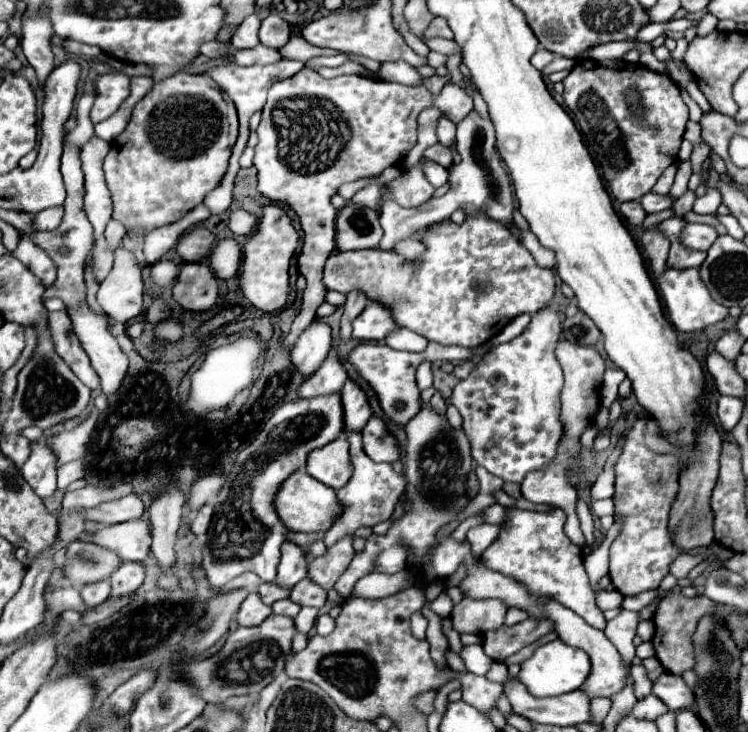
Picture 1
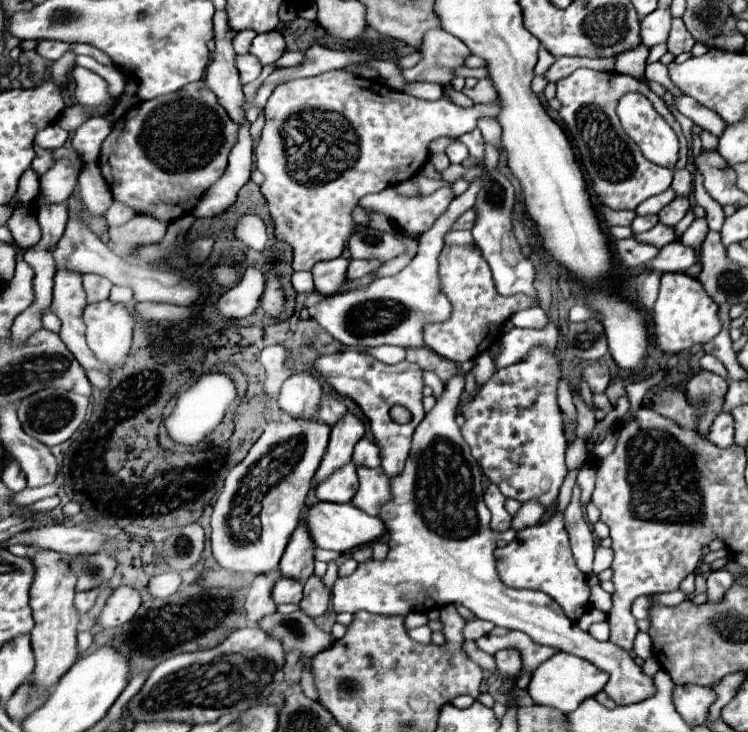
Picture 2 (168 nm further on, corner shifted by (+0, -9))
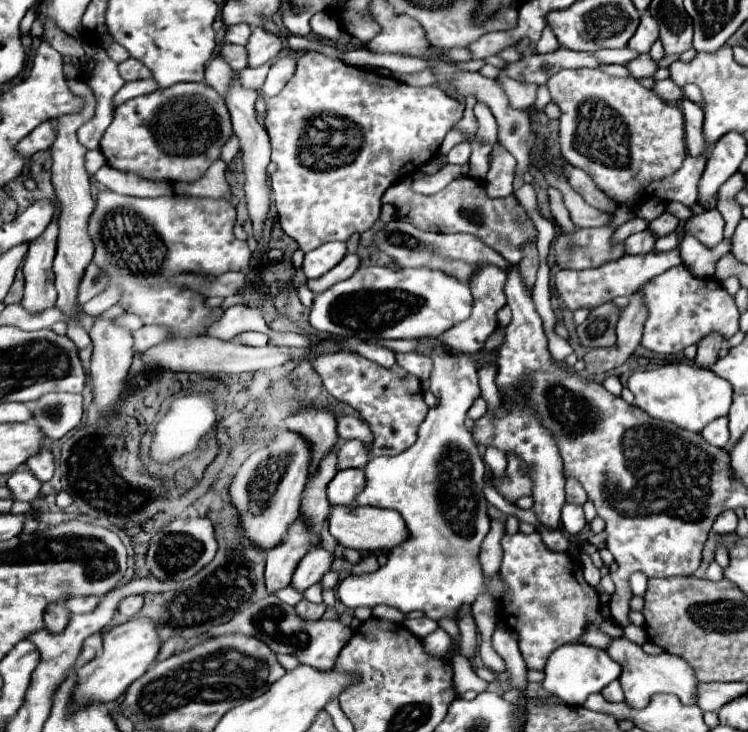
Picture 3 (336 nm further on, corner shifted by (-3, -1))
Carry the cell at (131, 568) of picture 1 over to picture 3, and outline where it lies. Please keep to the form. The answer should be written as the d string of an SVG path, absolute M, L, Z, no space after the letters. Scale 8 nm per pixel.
M126 596L126 598L120 602L118 612L120 612L120 616L124 616L124 618L132 618L136 612L140 612L142 606L144 606L142 596Z

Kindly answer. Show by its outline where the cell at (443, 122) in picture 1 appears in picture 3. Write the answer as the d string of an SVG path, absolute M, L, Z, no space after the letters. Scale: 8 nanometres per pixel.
M466 140L466 142L456 144L456 146L448 152L446 160L448 160L450 164L466 164L466 162L470 160L470 152L472 152L472 148L470 148L470 142Z

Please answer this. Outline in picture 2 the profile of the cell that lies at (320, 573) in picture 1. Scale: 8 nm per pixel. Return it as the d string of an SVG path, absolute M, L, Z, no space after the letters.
M311 576L305 582L305 590L303 590L303 600L299 602L301 612L305 612L311 618L323 616L329 608L329 598L331 598L331 590L325 588L323 580L317 576Z

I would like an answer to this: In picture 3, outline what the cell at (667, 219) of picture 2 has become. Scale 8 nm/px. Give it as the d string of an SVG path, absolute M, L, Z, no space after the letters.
M664 212L664 214L660 214L656 220L650 222L650 228L656 232L656 236L666 236L666 234L670 234L676 226L678 226L678 218L676 218L674 214L670 214L670 212Z

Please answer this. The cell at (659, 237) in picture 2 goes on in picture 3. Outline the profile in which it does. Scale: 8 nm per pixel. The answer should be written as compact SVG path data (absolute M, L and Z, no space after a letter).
M652 230L636 232L626 238L626 254L648 254L654 250L656 240L658 238L656 234L652 234Z

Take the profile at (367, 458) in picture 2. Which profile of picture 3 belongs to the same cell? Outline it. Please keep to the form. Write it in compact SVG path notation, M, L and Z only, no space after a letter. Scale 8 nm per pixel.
M342 442L338 470L344 468L364 468L370 462L370 450L364 448L364 442Z

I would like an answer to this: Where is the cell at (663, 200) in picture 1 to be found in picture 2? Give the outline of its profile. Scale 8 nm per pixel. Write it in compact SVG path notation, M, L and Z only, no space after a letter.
M637 216L631 224L633 234L641 234L645 230L651 230L657 224L657 216Z

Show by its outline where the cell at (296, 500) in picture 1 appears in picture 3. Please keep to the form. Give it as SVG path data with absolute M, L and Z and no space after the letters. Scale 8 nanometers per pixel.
M332 506L330 518L330 534L336 538L340 546L354 548L360 552L382 552L392 550L394 546L402 544L408 538L406 524L402 516L394 510L372 508L372 506Z

